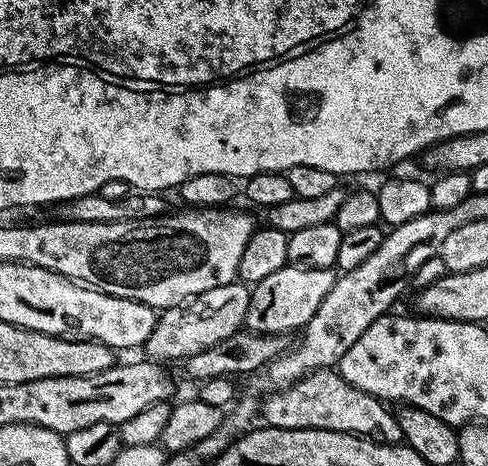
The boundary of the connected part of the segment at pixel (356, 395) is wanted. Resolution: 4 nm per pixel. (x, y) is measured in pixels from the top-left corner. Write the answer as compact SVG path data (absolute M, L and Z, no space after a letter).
M334 369L314 371L311 375L304 376L303 379L297 379L288 387L267 394L265 399L261 404L260 411L263 416L266 414L265 422L272 427L279 427L280 429L328 429L349 435L360 435L364 439L374 440L375 443L401 444L403 442L397 414L383 400L364 393L360 389L356 389L356 385L344 381L344 377Z

